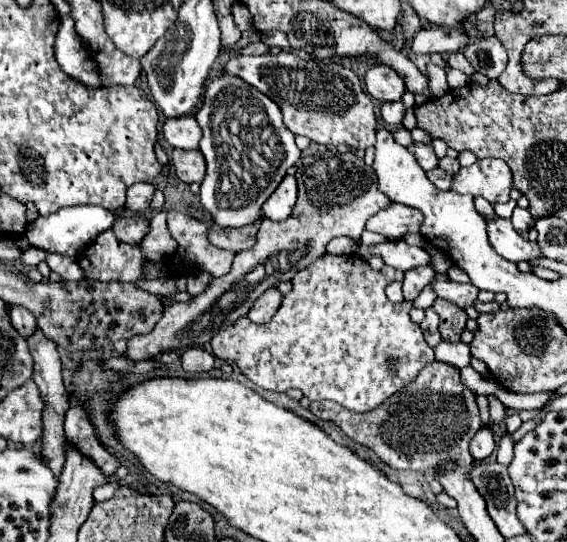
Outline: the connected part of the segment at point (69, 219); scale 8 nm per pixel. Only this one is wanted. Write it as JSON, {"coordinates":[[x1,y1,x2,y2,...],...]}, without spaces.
{"coordinates":[[75,205,75,207,59,209,59,211,51,213,49,217,39,215,33,223,29,223,25,237,29,239,29,243,33,247,43,249,47,253,77,257,79,253,83,253,83,247,89,247,95,241,95,235,111,229,113,221,115,221,113,211,107,211,103,207,91,207,91,205]]}

